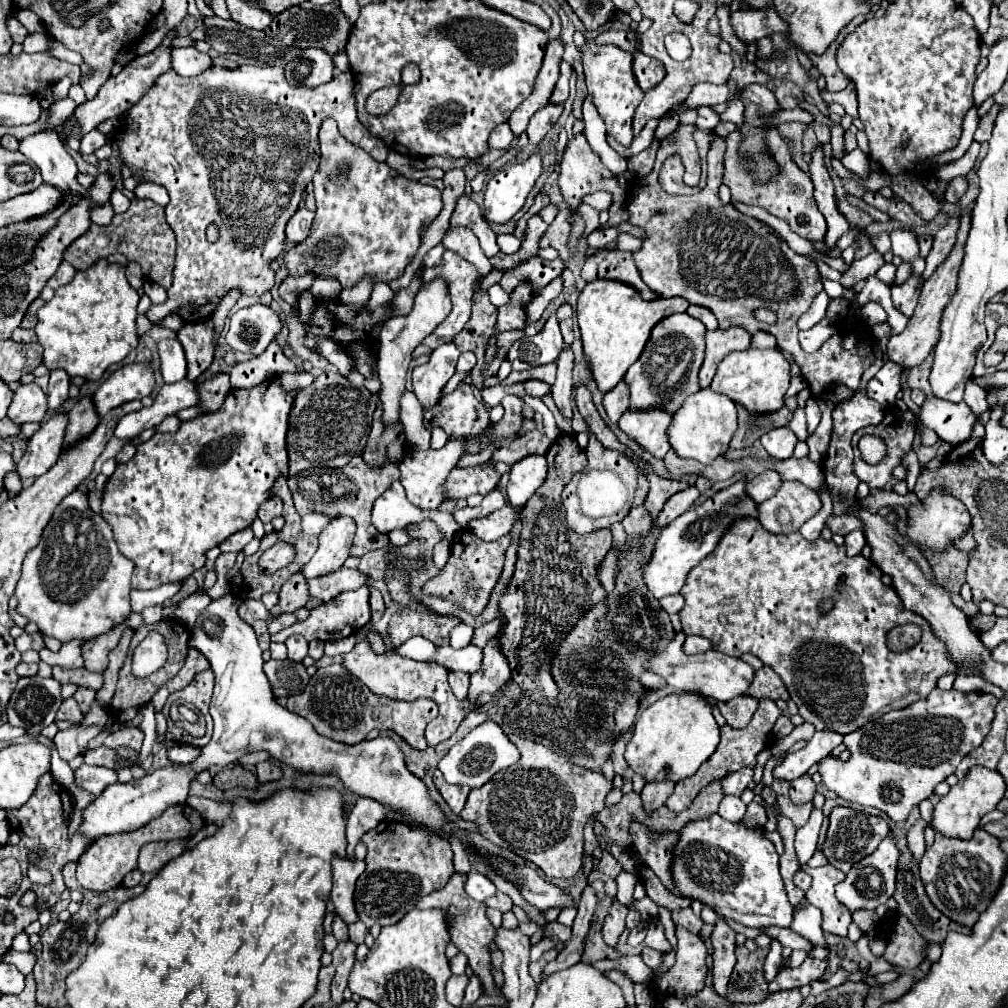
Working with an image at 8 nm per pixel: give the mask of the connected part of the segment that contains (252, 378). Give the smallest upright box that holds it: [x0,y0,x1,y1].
[230,339,296,389]

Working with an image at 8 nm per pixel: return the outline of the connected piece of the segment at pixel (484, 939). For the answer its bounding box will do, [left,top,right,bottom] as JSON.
[418,873,502,995]

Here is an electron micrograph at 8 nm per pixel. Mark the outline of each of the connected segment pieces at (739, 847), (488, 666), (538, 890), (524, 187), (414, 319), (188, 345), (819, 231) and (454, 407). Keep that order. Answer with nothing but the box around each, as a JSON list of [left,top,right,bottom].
[[672,813,792,927],[468,639,510,709],[516,865,574,911],[484,153,542,223],[376,279,450,425],[178,319,214,379],[723,127,826,241],[424,383,490,437]]

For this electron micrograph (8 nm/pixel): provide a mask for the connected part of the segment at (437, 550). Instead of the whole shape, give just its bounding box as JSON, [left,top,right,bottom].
[434,540,451,570]

